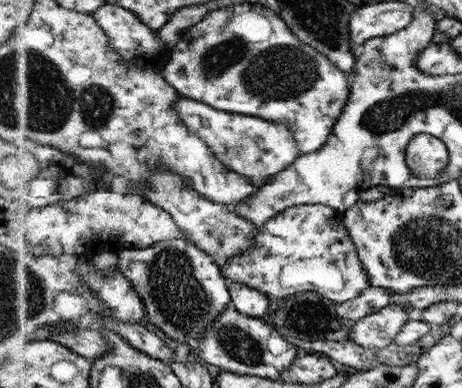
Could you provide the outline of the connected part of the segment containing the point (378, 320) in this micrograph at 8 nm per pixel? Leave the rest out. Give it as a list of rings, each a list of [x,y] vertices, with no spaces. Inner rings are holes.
[[[389,304],[356,321],[347,339],[365,348],[374,347],[378,350],[394,341],[394,337],[408,319],[409,311],[405,306],[401,308],[399,304]]]

